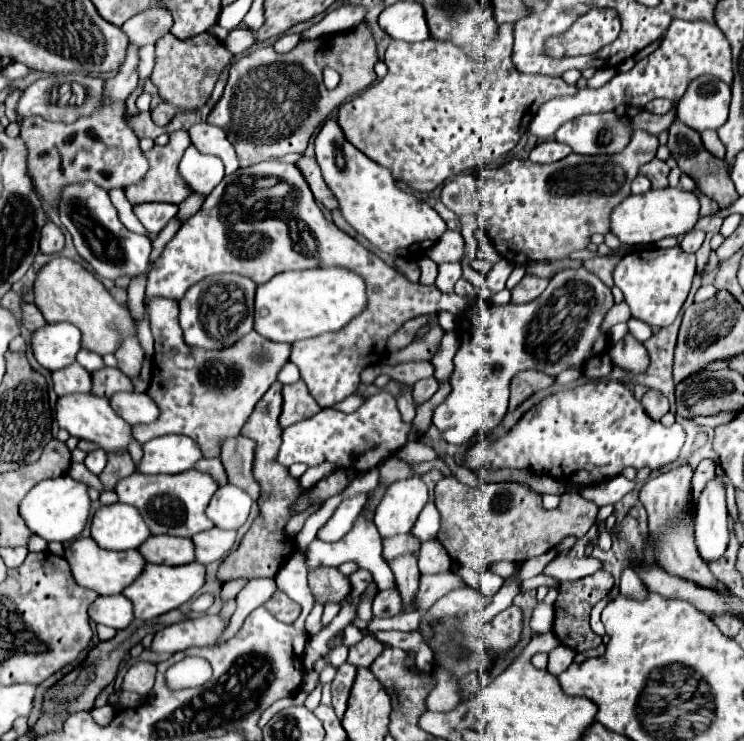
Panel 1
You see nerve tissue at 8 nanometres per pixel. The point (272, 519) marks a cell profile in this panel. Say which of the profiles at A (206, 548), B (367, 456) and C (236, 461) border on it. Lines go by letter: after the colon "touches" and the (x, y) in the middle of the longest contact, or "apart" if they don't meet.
A: touches (227, 554)
B: touches (278, 451)
C: touches (252, 464)

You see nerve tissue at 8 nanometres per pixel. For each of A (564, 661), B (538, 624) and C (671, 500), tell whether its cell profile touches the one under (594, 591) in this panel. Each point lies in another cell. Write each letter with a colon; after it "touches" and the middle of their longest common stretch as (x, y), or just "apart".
A: touches (568, 647)
B: touches (552, 617)
C: apart

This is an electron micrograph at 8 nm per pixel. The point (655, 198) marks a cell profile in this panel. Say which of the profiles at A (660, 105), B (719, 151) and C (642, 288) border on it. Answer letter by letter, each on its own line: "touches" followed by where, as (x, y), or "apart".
A: apart
B: apart
C: touches (645, 245)

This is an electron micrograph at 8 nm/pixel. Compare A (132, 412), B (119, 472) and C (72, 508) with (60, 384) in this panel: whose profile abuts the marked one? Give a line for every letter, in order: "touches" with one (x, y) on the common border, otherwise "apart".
A: apart
B: apart
C: apart

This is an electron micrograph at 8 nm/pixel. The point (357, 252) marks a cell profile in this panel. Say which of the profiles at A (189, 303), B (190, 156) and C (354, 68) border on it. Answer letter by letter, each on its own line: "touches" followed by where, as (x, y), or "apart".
A: touches (219, 273)
B: touches (215, 186)
C: touches (257, 162)

